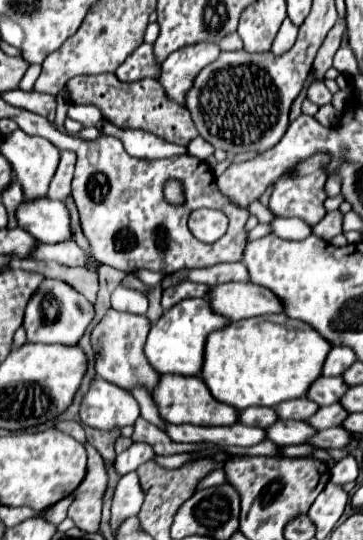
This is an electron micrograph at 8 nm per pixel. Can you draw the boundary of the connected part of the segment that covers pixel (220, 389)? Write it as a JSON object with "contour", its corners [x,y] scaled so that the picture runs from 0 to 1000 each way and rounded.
{"contour":[[[780,580],[763,583],[713,583],[713,587],[686,587],[669,594],[642,594],[625,598],[620,606],[598,609],[570,624],[565,635],[565,654],[559,654],[559,680],[554,680],[554,702],[576,717],[581,731],[647,754],[653,761],[719,750],[719,754],[758,754],[774,743],[818,739],[835,735],[851,720],[851,713],[884,694],[890,669],[906,654],[912,639],[857,602],[780,587]]]}

